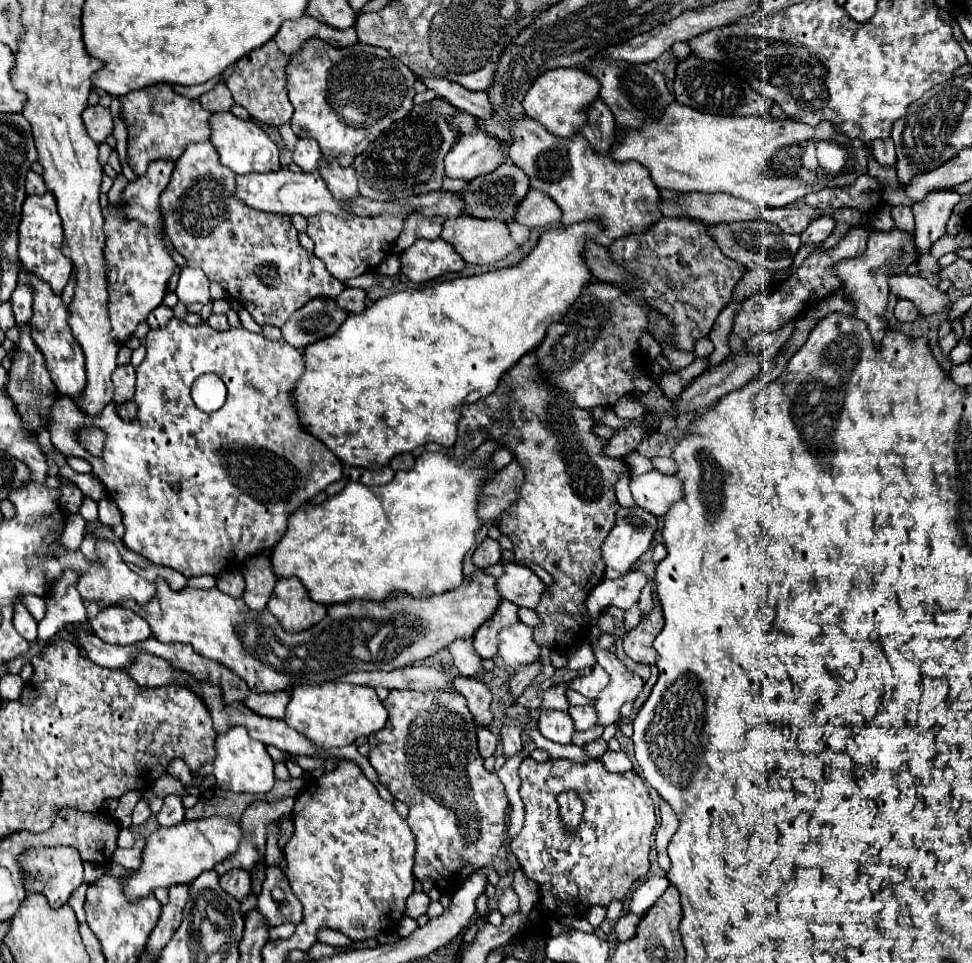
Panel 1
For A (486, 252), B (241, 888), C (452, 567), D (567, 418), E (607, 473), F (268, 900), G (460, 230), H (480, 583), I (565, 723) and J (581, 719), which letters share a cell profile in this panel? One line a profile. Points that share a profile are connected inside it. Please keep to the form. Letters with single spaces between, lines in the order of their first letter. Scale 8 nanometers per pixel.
A G
B
C
D E
F
H
I
J

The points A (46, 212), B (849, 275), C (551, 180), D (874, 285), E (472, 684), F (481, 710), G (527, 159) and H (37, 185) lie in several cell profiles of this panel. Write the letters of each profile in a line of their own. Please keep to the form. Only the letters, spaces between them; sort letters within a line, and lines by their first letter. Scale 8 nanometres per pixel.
A
B D
C G
E F
H

